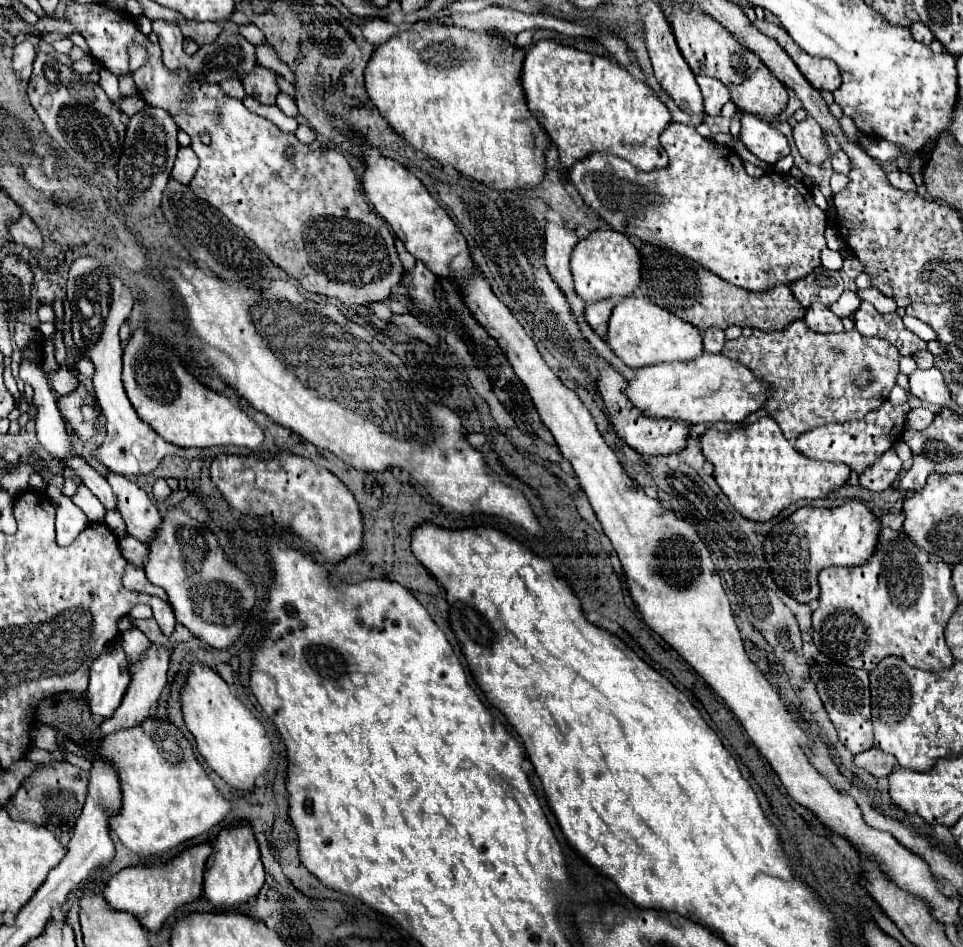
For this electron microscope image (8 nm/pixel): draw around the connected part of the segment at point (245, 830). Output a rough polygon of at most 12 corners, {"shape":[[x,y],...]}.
{"shape":[[248,825],[222,829],[204,873],[204,897],[226,911],[264,885]]}

